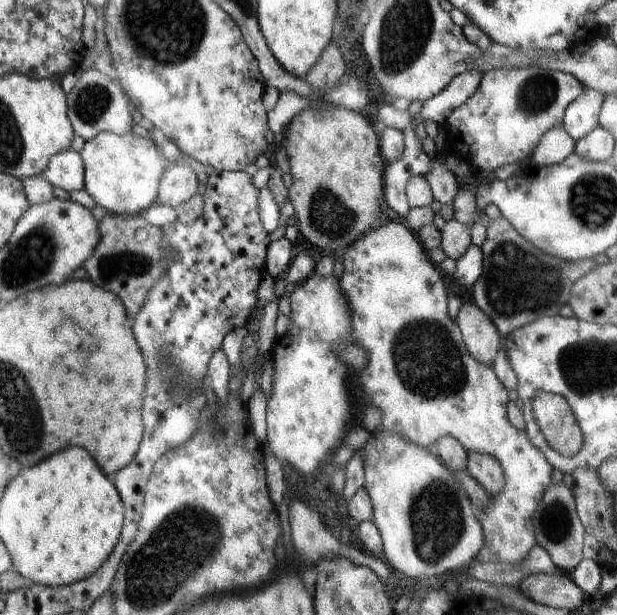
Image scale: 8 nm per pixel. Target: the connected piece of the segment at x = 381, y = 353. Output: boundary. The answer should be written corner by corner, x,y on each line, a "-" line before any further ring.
393,221
386,225
381,225
375,230
367,231
363,236
359,237
352,245
345,248
343,252
343,276
338,278
340,291
346,300
350,312
351,334
350,338
353,343
361,346
365,350
367,357
367,366
359,372
359,386
363,388
363,392
371,398
371,402
375,408
381,412
380,429
401,435
405,440
415,443
416,445
428,449
436,444
437,440
443,437
452,437
461,443
461,446
469,453
481,453
482,455
492,456
500,465
505,477
503,490
492,498
490,507
485,511
477,512
477,518
482,524
482,533
484,534
484,543
481,550
475,558
475,562
480,560
484,562
507,562
507,564
520,564
527,553
538,544
535,538
534,528
532,525
532,516
537,505
540,503
545,489
551,484
551,473
553,467
547,462
547,459
541,454
541,451
529,440
526,433
517,432
507,418
506,406
508,403
508,390
497,379
497,375
493,368
473,358
473,355
465,346
460,328
456,325
455,320
449,317
447,312
447,302
449,295
445,293
445,284
439,272
433,268
433,264
427,258
427,254
421,247
420,240
413,234
402,221

